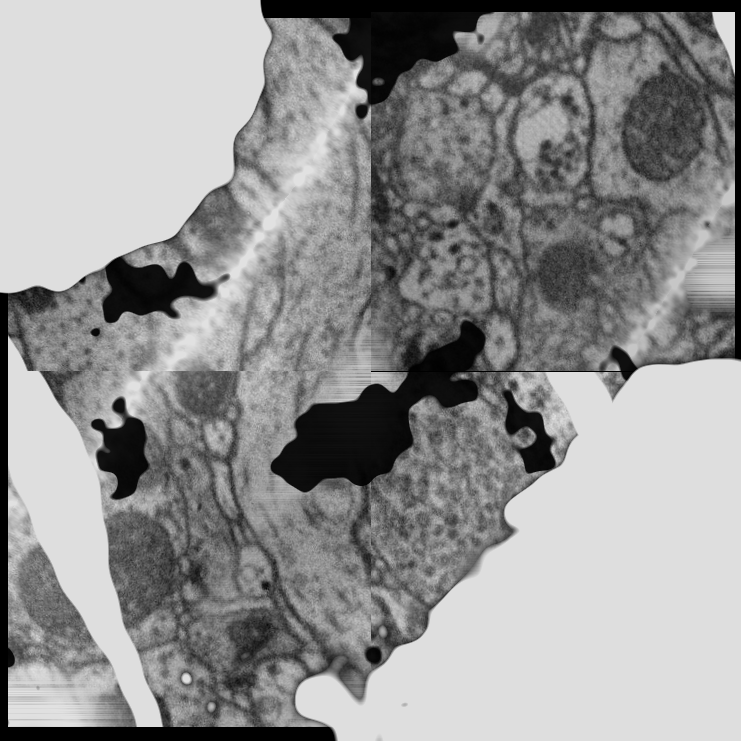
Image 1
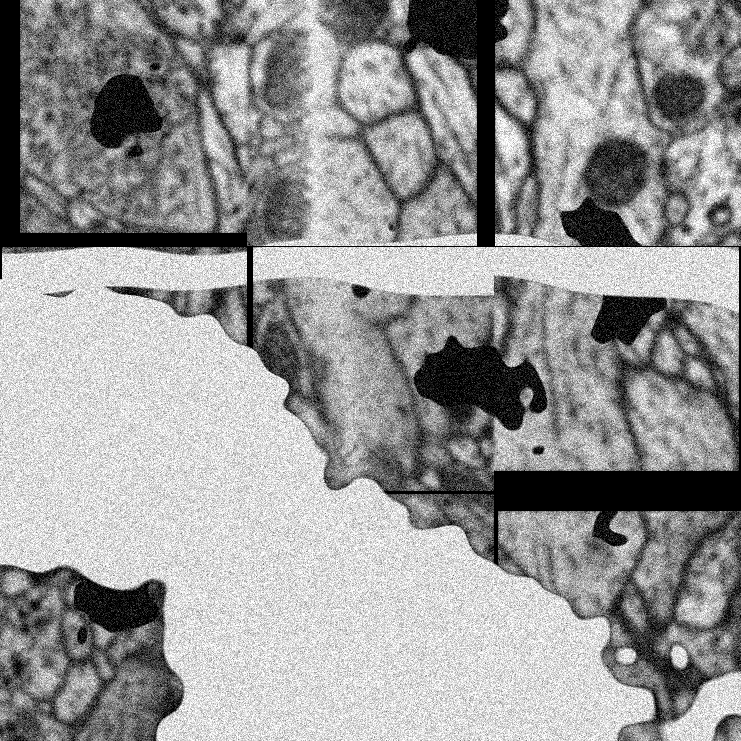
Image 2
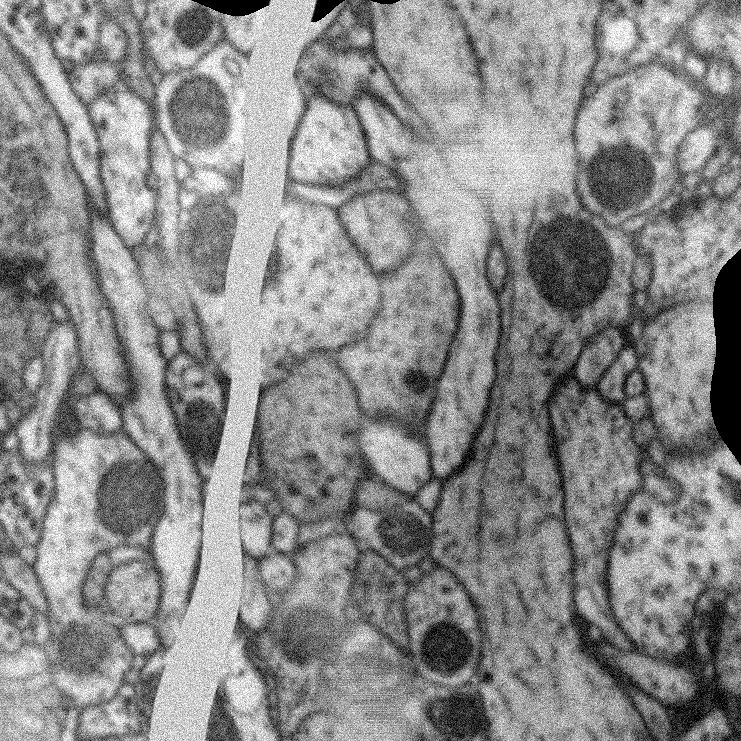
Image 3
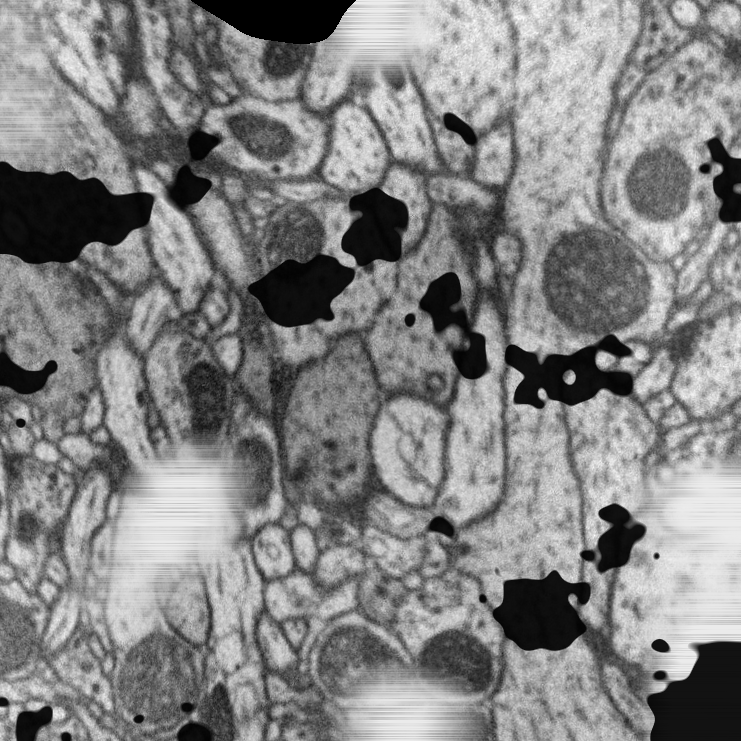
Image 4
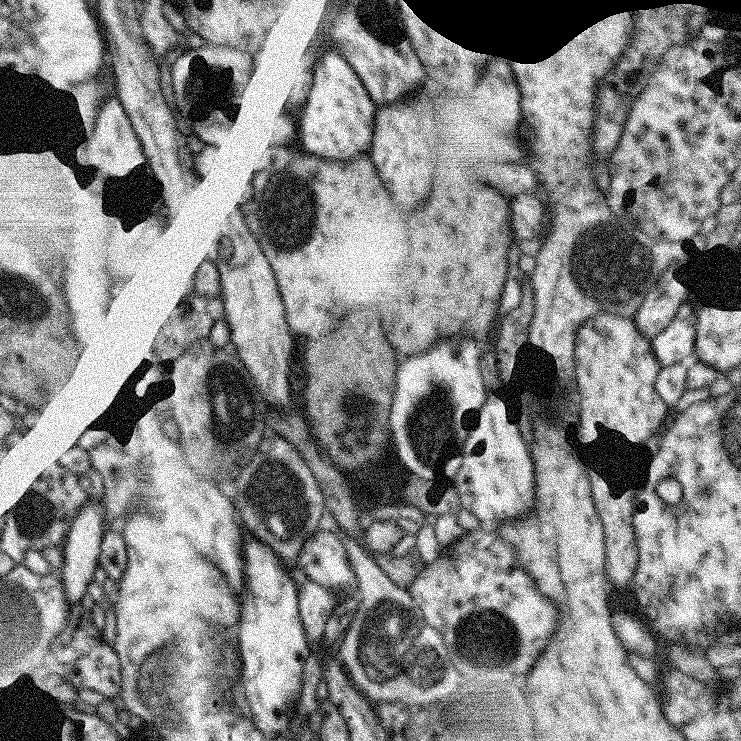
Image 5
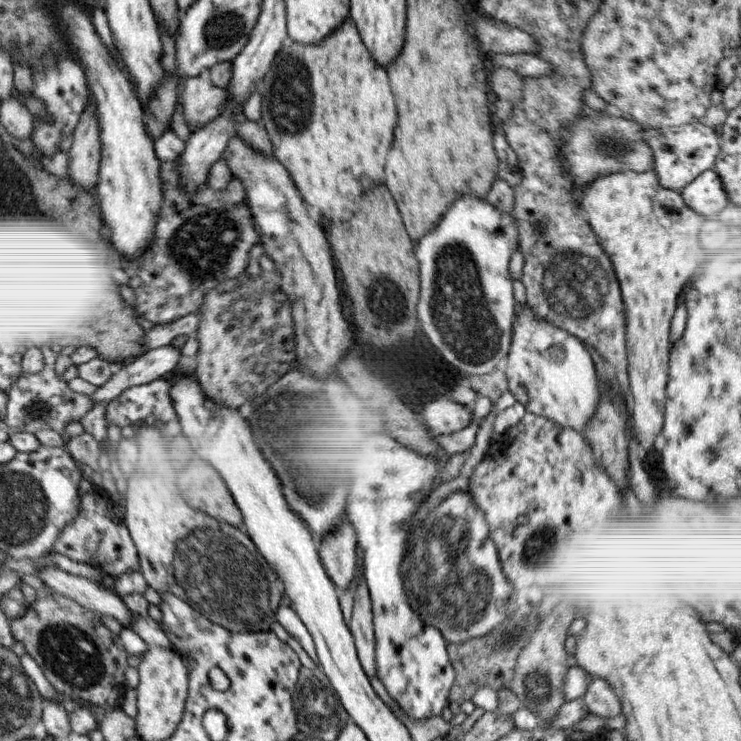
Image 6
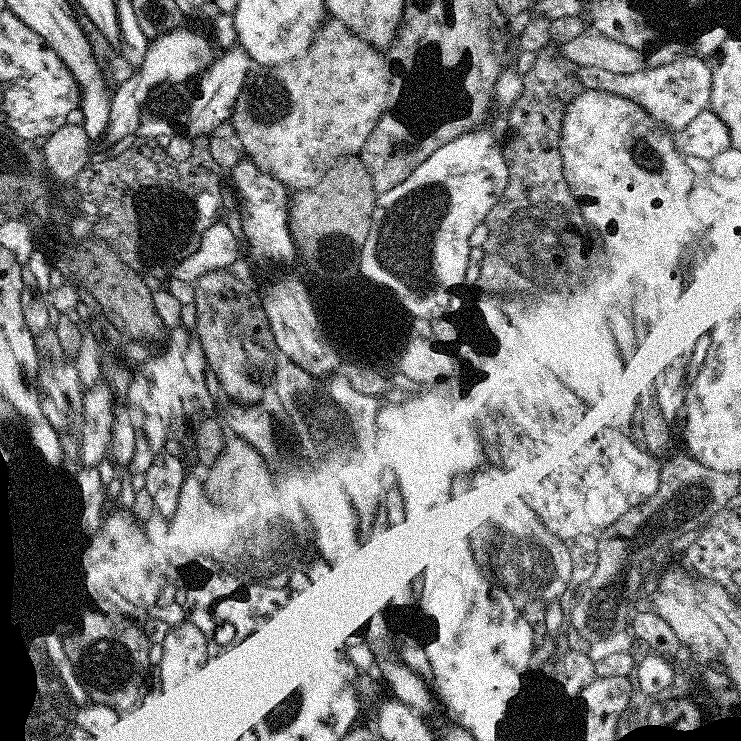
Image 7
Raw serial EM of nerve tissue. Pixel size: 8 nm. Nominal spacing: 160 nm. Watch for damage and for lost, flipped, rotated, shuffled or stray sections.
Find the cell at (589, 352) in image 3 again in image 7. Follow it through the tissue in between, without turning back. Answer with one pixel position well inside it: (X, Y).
(674, 94)

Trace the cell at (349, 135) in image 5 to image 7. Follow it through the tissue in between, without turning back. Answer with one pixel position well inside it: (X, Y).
(278, 18)

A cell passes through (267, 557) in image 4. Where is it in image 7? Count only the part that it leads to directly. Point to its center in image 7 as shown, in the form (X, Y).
(482, 661)

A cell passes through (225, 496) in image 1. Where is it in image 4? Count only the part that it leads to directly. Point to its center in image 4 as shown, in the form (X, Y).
(397, 557)

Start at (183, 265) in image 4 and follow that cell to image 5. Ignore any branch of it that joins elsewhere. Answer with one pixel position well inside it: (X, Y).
(114, 150)

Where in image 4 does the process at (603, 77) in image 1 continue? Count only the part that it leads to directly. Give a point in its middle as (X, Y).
(153, 679)

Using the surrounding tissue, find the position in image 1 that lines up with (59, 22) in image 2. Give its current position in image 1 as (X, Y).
(426, 441)

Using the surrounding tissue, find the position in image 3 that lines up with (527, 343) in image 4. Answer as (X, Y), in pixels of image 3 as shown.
(511, 325)

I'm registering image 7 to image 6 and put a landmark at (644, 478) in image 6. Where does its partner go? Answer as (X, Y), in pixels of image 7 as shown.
(673, 459)

